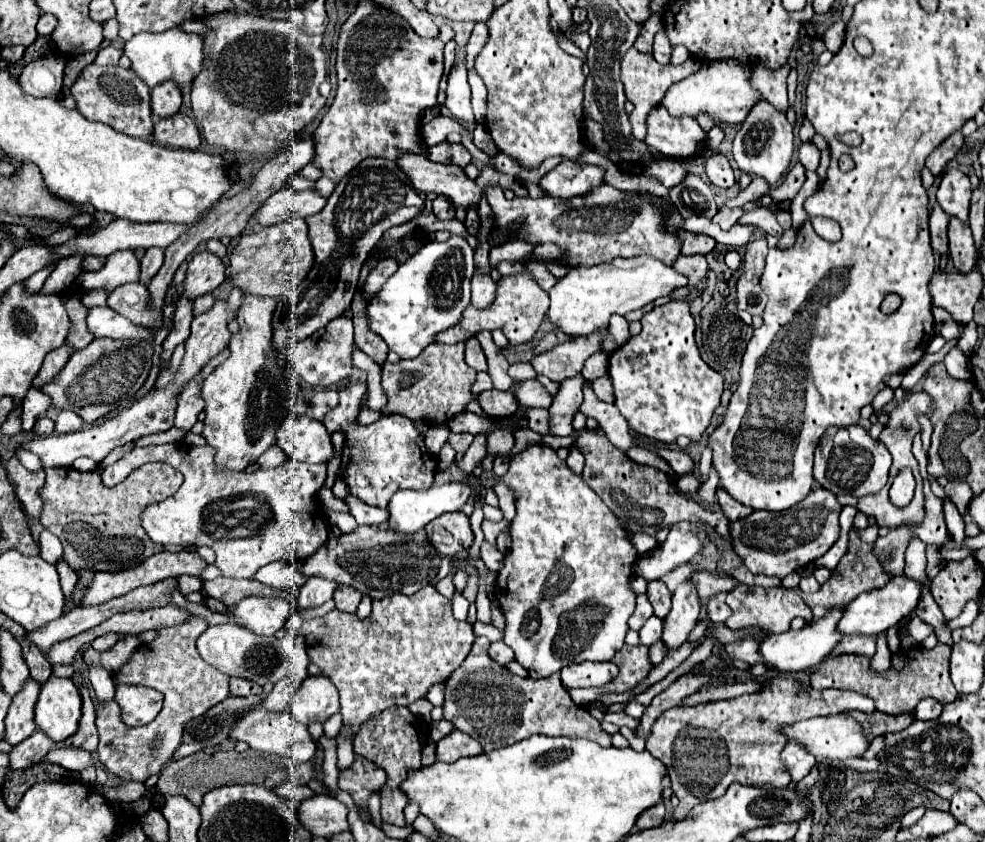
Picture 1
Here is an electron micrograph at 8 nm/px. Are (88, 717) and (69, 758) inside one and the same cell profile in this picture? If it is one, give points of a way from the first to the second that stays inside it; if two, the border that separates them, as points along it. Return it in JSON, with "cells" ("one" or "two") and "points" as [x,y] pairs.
{"cells":"two","points":[[55,747],[78,747],[82,750],[88,751],[91,754]]}

